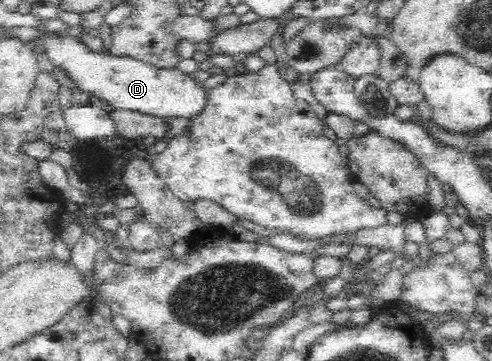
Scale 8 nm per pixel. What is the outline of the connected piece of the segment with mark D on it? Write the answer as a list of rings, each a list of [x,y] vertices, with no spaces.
[[[48,34],[48,37],[50,38],[46,44],[46,50],[51,61],[54,61],[55,65],[62,67],[70,75],[70,78],[75,80],[81,92],[94,94],[97,98],[105,100],[108,105],[113,106],[115,110],[128,110],[158,118],[191,119],[203,113],[205,107],[207,107],[209,92],[205,91],[205,86],[197,81],[192,73],[184,73],[179,68],[159,69],[143,61],[115,57],[107,53],[92,52],[85,44],[69,36],[56,38],[52,34]]]

